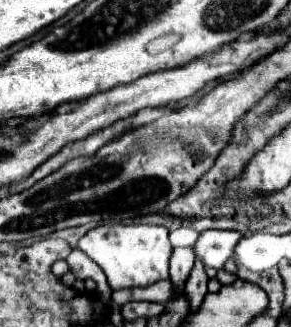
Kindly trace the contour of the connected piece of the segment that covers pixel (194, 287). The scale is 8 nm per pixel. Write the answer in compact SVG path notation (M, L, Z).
M197 258L195 266L185 282L185 296L189 298L189 306L191 310L197 310L207 294L207 274L205 274L205 264Z

